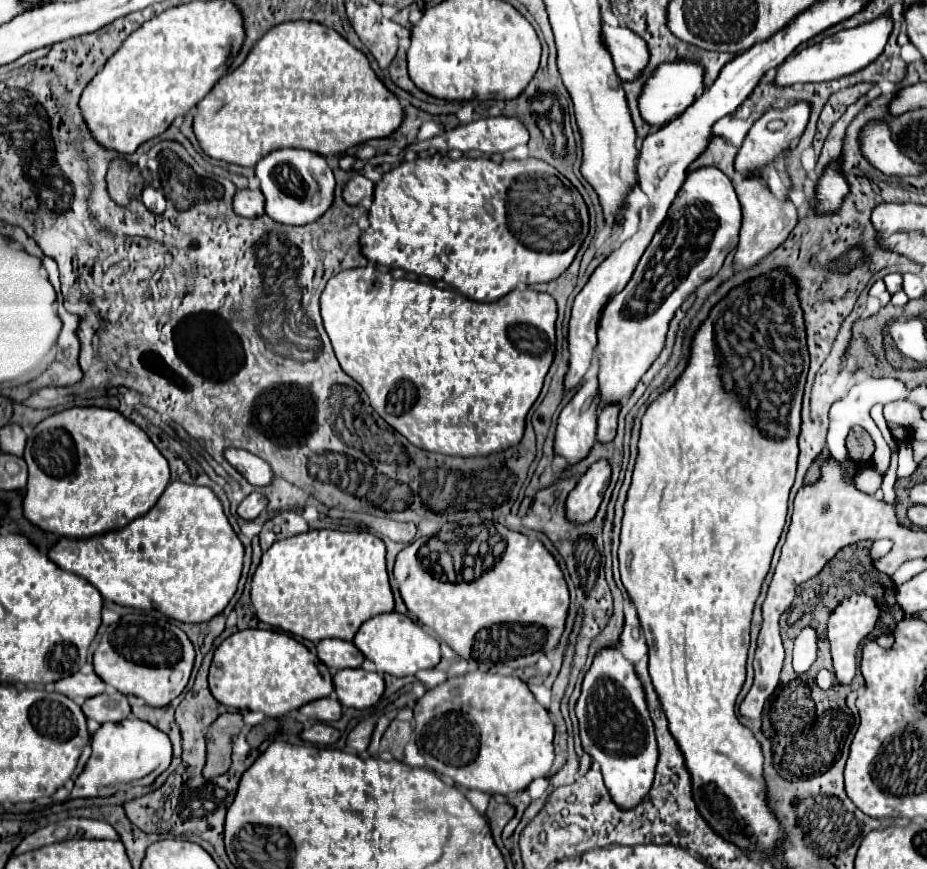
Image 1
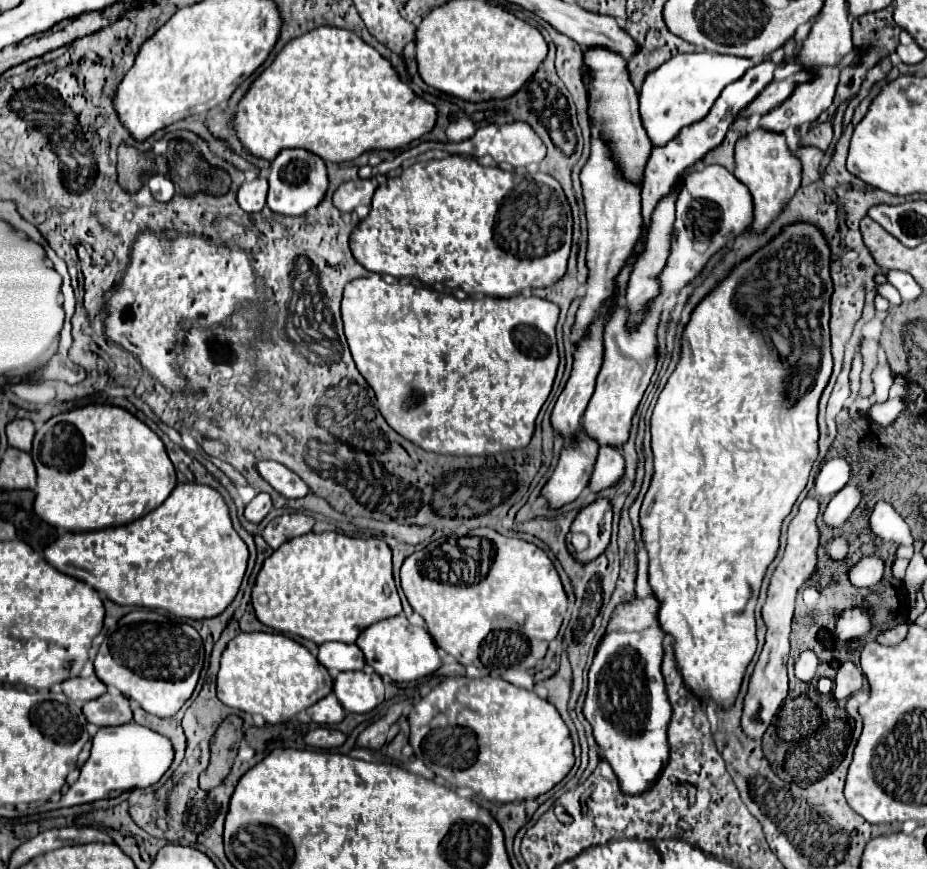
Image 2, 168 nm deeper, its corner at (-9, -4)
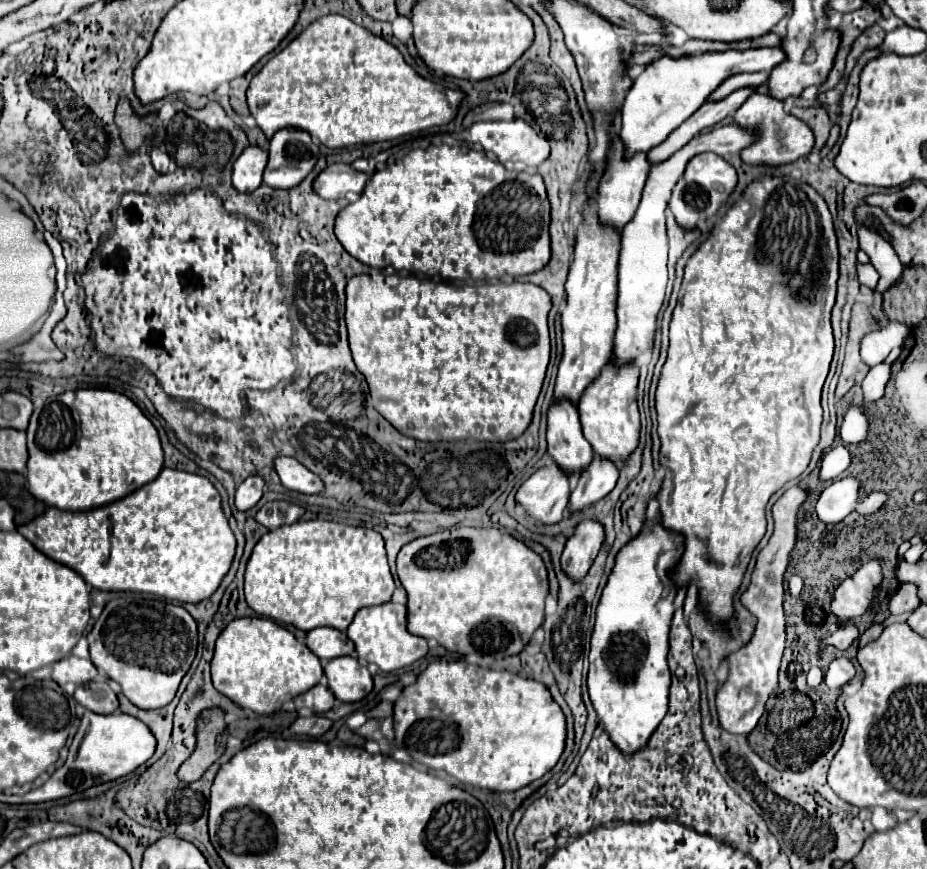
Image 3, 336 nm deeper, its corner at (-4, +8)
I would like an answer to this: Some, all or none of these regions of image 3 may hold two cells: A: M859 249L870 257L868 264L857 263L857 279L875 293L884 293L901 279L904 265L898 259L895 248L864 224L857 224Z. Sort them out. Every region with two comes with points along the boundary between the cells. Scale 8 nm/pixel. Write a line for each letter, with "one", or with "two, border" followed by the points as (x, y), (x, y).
A: two, border (869, 263), (873, 265), (880, 276), (875, 285), (875, 290)

